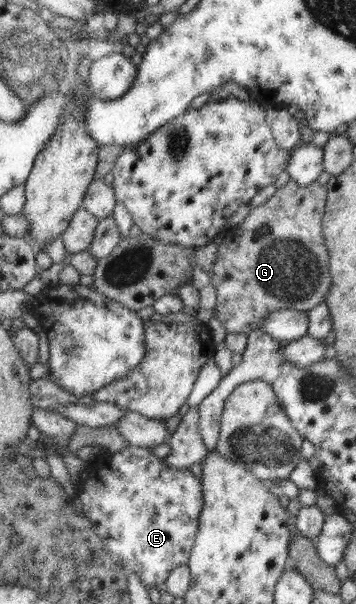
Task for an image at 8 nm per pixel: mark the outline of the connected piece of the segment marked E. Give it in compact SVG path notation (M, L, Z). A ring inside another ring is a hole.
M129 444L117 453L105 449L91 462L86 463L84 476L75 487L83 504L84 514L94 524L109 554L118 557L127 573L138 573L145 587L159 587L168 573L178 565L187 565L198 530L198 517L204 506L200 480L191 470L175 469L157 457L152 449Z

